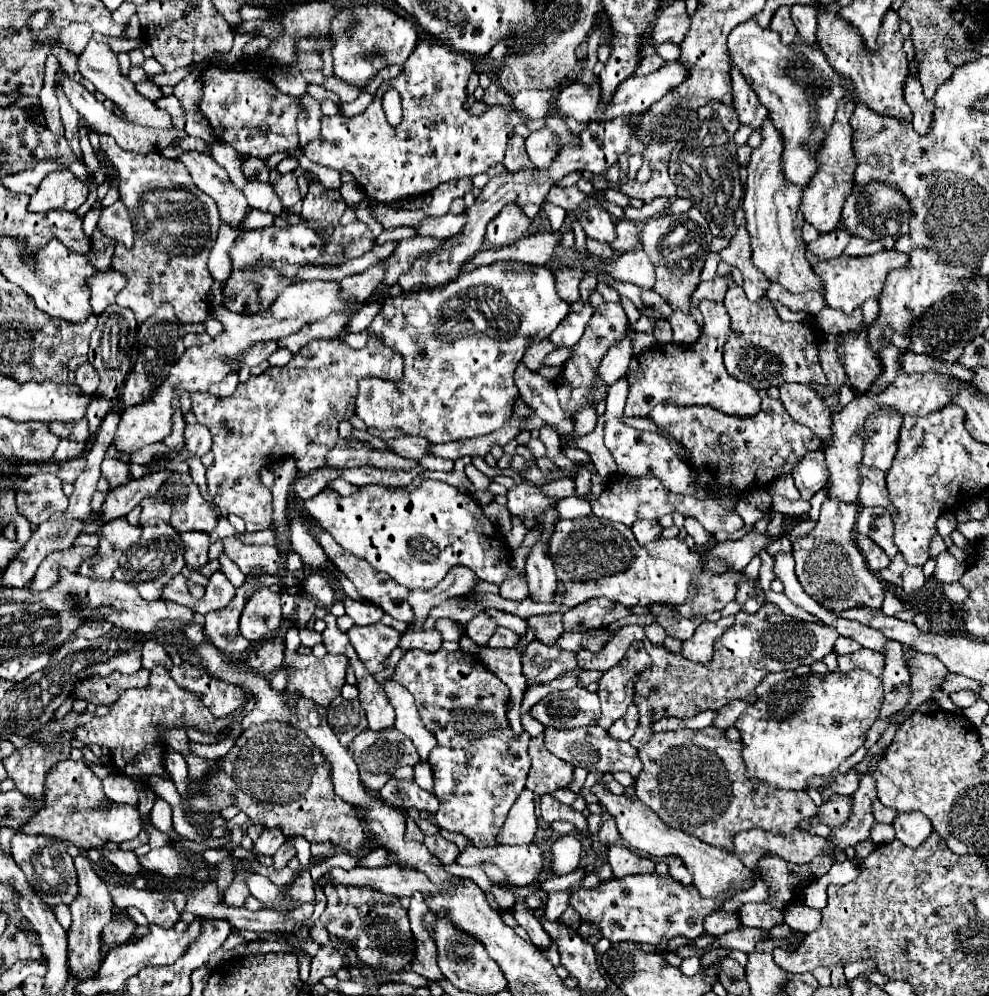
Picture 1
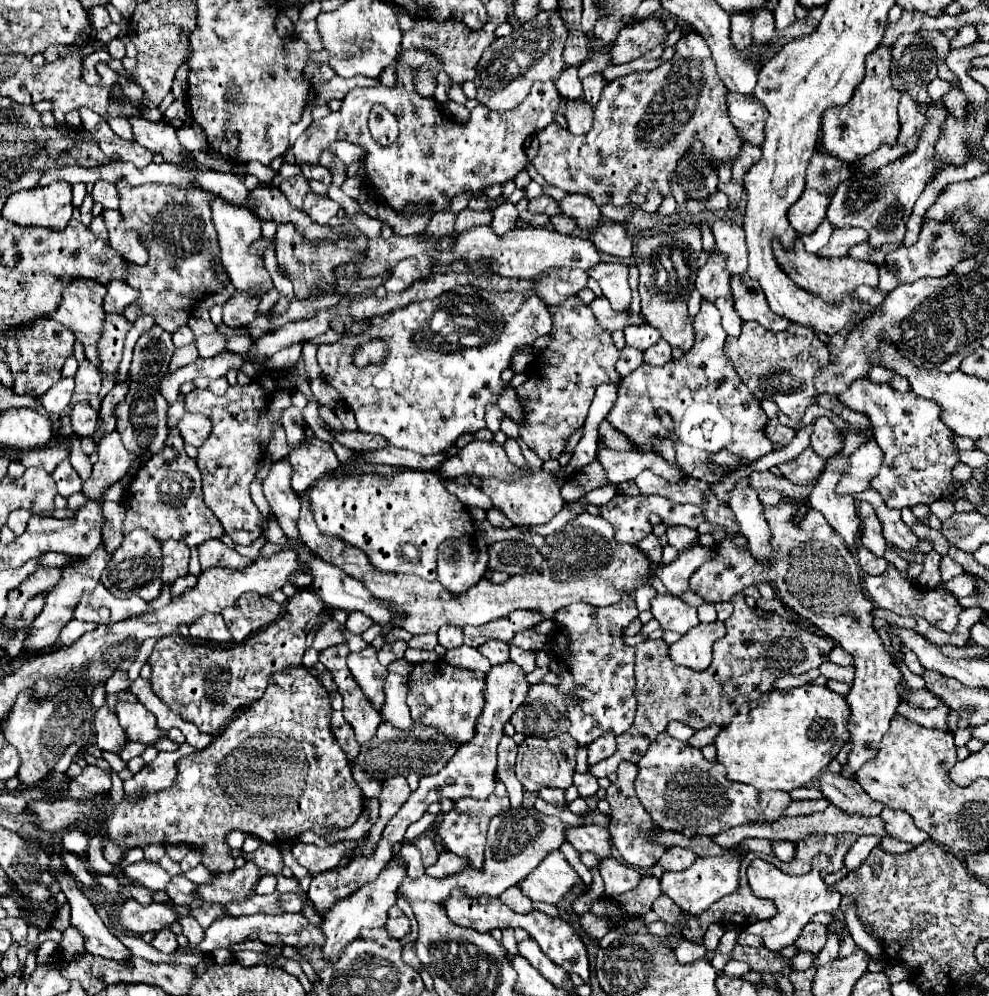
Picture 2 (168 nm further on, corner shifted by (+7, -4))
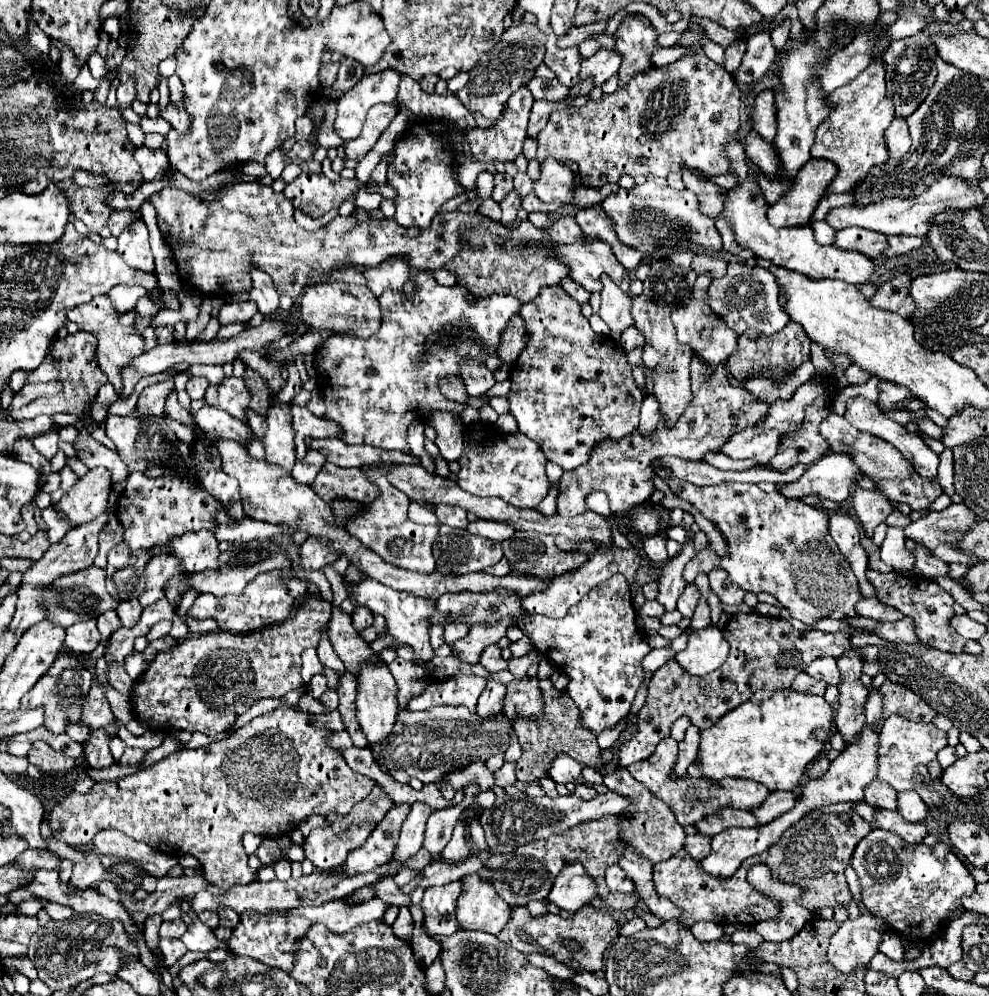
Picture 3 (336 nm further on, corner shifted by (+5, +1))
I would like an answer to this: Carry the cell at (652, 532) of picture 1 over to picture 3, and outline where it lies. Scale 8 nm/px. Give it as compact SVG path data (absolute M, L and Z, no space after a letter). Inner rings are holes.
M655 535L655 537L645 537L643 541L643 551L653 563L665 563L669 559L667 549L665 549L665 537Z

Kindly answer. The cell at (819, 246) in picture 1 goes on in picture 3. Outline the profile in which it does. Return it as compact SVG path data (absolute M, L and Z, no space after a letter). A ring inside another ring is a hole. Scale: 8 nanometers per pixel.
M847 227L847 229L837 231L835 247L847 249L847 251L859 251L859 253L875 259L887 247L887 237L883 233L871 233L867 229Z

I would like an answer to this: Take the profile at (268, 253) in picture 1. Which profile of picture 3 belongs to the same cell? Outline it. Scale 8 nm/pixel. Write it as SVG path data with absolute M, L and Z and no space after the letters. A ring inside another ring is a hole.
M245 301L245 303L225 303L221 307L217 319L221 321L221 325L247 323L255 313L257 313L257 309L255 309L255 303L253 301Z

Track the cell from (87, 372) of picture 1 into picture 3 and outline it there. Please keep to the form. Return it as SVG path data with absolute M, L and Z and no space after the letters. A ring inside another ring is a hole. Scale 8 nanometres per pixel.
M57 381L57 383L27 383L27 385L13 397L9 411L17 409L17 407L21 407L21 405L27 405L29 401L33 401L33 399L37 399L37 397L43 397L43 395L53 397L55 393L59 393L59 389L63 389L61 381Z

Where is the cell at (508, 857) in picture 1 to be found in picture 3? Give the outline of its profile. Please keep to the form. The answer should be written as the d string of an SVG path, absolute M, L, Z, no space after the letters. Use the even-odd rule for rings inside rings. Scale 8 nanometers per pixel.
M571 863L565 865L555 879L547 899L555 903L559 909L575 913L583 905L589 905L589 901L597 895L593 879L585 873L583 865Z

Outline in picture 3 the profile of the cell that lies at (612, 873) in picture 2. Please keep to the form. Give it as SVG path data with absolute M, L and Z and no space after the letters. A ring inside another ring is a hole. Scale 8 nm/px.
M611 865L605 873L605 881L607 881L607 887L611 891L621 891L621 893L633 893L635 885L633 881L623 873L623 869L619 865Z

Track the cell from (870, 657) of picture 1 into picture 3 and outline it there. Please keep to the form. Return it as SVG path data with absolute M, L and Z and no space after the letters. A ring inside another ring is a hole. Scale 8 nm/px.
M833 657L817 659L817 661L811 663L805 671L807 671L811 677L815 677L815 679L827 681L829 685L839 685L839 681L841 681L841 671L837 669L837 663L835 663Z

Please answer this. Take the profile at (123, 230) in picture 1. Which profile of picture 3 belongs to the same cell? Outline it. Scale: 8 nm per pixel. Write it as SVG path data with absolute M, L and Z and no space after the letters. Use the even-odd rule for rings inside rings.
M143 219L131 221L117 239L117 253L127 261L127 265L149 273L155 271L153 255L149 249L149 231Z

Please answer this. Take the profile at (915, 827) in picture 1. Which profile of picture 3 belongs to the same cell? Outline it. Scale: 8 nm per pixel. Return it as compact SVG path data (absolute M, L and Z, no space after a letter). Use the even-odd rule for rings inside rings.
M905 791L897 797L897 813L911 823L923 823L929 809L915 791Z

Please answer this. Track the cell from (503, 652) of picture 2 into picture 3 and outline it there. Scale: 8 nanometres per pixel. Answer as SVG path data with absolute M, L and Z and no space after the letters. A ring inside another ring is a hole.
M489 645L483 653L479 663L489 671L489 673L497 673L501 669L507 669L507 661L501 657L501 649L499 645Z

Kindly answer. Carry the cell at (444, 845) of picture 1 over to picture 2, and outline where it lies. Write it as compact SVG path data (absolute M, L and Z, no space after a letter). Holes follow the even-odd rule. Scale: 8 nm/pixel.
M429 836L417 838L417 840L415 840L415 846L417 846L419 852L421 852L421 858L423 858L423 866L425 866L425 868L437 862L439 852L435 850L435 842L433 842Z

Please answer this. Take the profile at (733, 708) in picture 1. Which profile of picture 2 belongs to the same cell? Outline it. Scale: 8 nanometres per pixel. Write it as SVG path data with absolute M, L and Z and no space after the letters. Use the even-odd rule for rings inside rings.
M709 726L709 728L705 728L705 730L699 730L699 732L695 732L689 740L687 740L687 744L691 746L691 748L703 748L703 746L707 746L707 744L713 744L713 738L719 734L719 726Z

